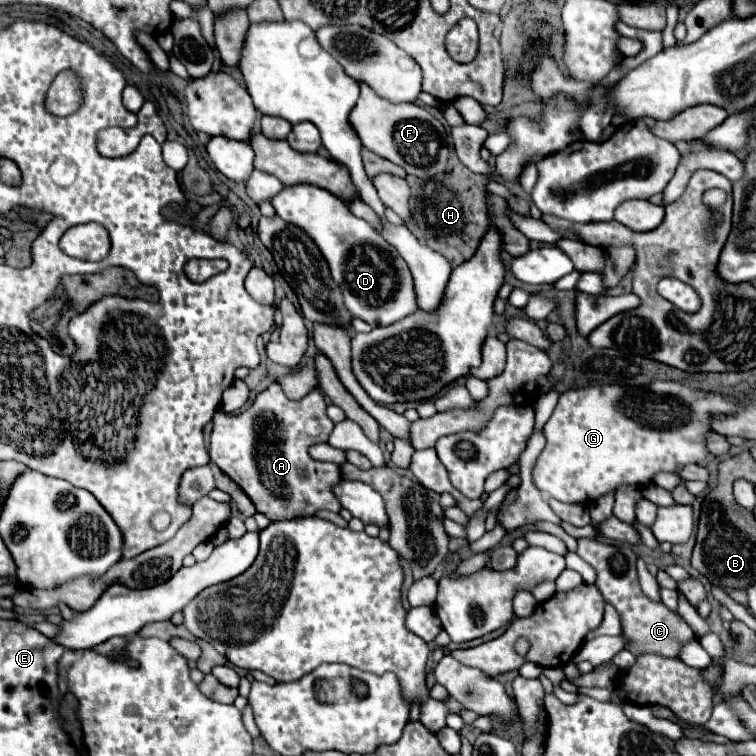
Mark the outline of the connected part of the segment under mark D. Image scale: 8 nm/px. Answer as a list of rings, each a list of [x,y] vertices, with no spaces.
[[[316,185],[284,187],[270,199],[276,213],[300,229],[308,231],[330,265],[332,279],[340,285],[344,303],[354,317],[364,319],[372,327],[392,325],[418,309],[414,283],[404,259],[376,233],[376,229],[360,217],[354,217],[342,199]]]

